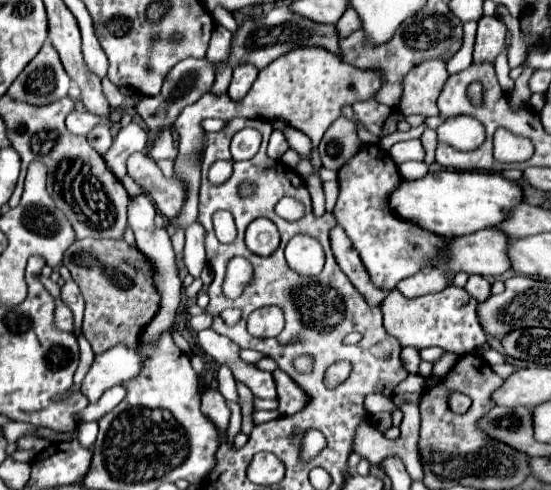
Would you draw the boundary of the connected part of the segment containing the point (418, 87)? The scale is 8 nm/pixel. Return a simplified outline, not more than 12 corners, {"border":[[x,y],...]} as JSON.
{"border":[[430,59],[404,77],[400,111],[438,115],[446,61]]}

